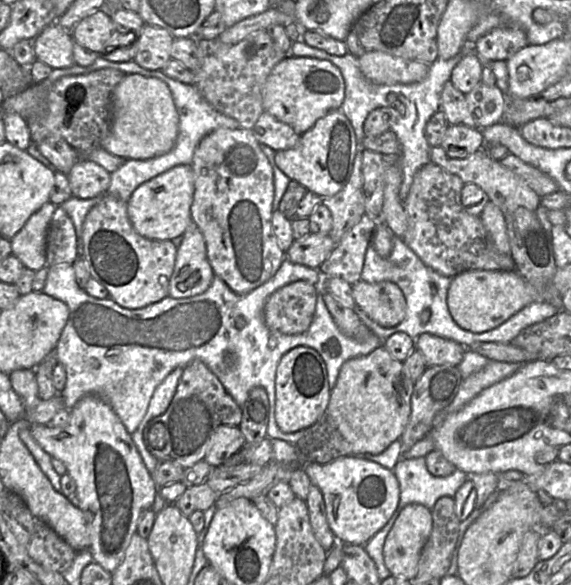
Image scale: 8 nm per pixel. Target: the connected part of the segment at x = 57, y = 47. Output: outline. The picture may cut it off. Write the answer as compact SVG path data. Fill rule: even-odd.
M57 24L47 26L33 40L36 59L53 69L69 68L76 64L73 46L71 34Z

